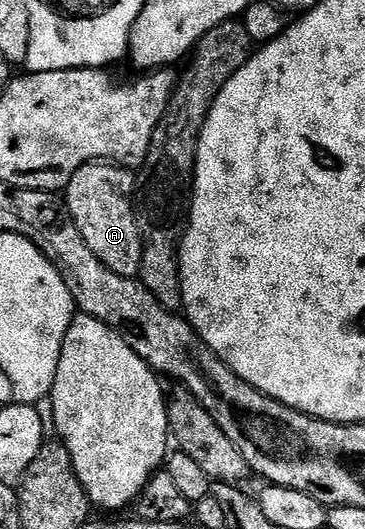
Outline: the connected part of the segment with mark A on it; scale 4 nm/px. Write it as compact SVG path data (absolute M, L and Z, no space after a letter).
M92 163L80 167L65 190L67 206L77 223L77 231L81 231L85 243L89 243L89 251L93 251L109 271L117 271L122 277L138 278L143 263L143 232L139 229L137 206L133 200L136 188L137 177L132 170L114 163Z

